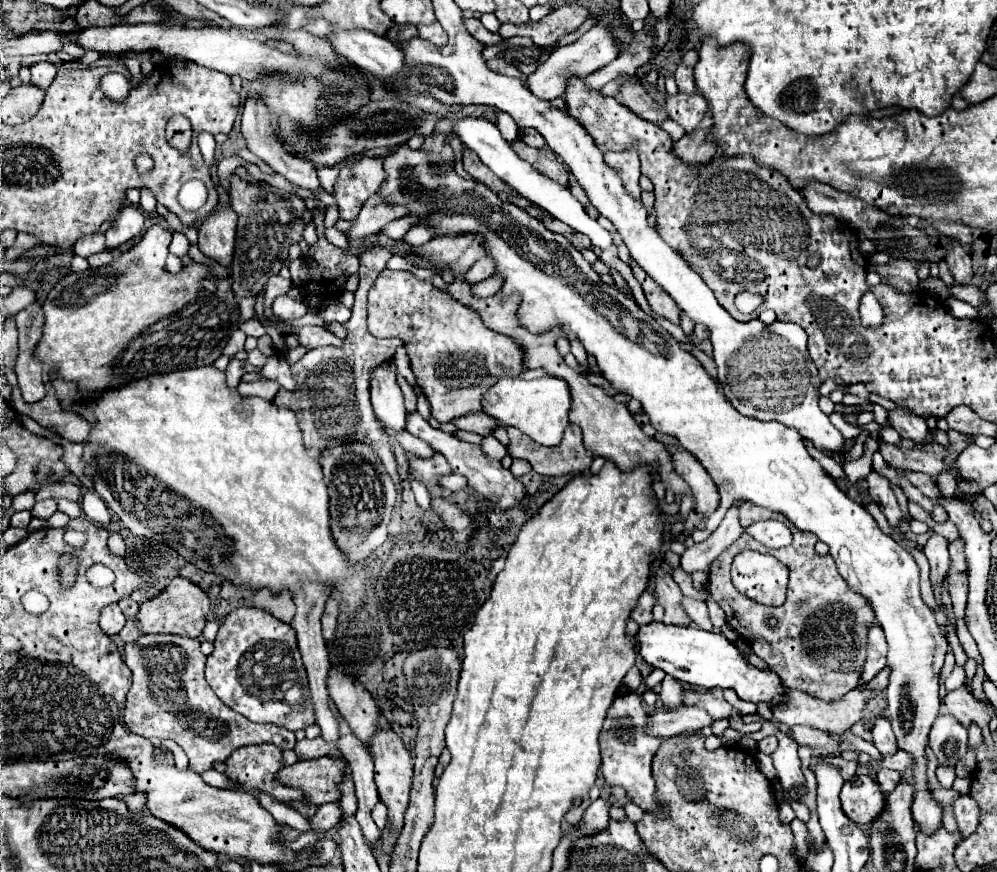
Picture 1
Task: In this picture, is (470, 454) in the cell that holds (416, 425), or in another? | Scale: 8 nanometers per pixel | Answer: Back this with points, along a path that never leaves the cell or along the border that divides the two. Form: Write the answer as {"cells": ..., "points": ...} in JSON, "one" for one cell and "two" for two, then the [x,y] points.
{"cells":"one","points":[[428,431]]}

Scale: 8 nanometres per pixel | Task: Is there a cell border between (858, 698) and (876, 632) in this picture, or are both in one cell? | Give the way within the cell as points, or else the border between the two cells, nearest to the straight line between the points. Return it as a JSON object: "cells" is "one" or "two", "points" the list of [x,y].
{"cells":"two","points":[[861,683],[870,683],[871,681],[873,681],[873,679],[875,679],[875,677],[887,665]]}

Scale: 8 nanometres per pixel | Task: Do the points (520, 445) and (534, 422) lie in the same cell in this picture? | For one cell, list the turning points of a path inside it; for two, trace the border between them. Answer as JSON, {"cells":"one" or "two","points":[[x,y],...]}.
{"cells":"two","points":[[507,428],[518,428],[518,430],[521,430],[534,442],[542,446],[552,447],[560,445],[564,430],[569,424]]}

